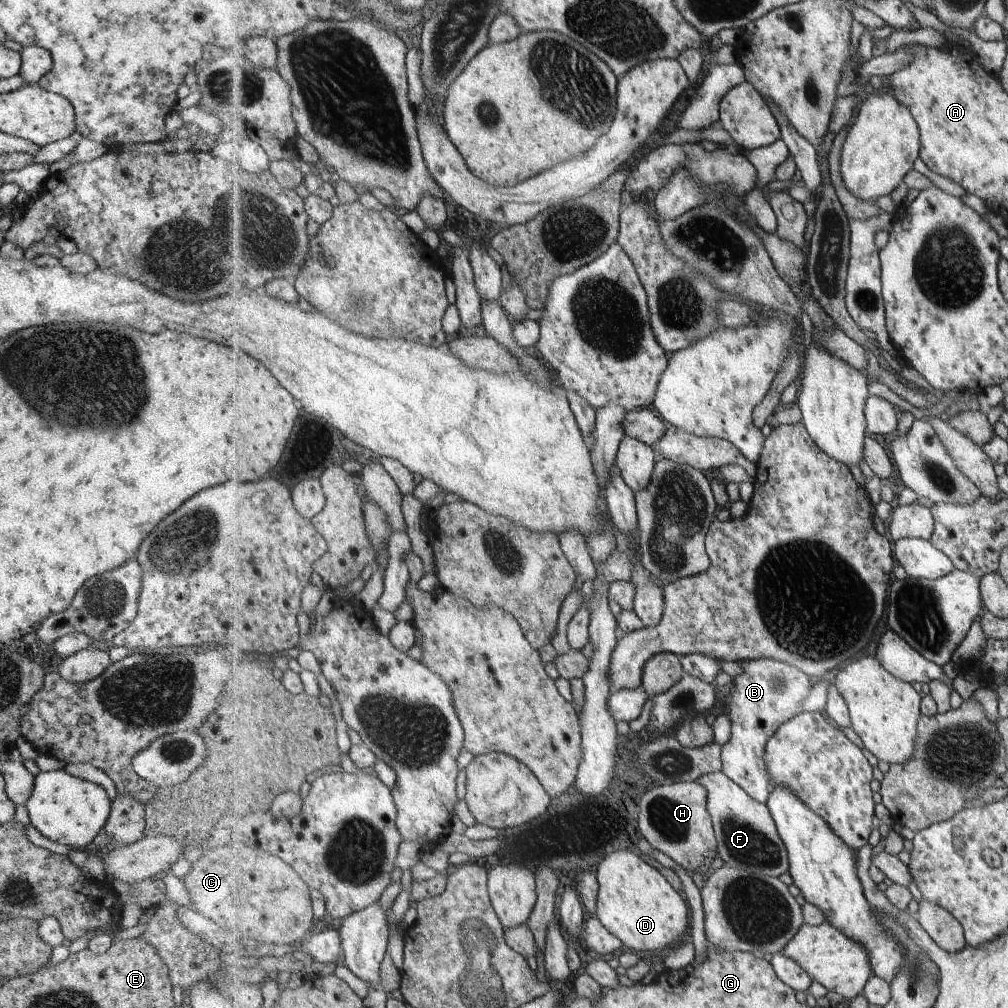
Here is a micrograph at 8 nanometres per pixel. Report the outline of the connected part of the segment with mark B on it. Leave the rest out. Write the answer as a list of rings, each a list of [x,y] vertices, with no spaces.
[[[753,659],[739,662],[740,672],[734,674],[728,695],[724,700],[724,713],[732,722],[730,739],[722,746],[723,774],[738,782],[755,800],[766,803],[771,794],[770,774],[768,773],[764,754],[766,744],[775,732],[787,721],[803,713],[803,697],[811,689],[814,678],[796,666],[775,659]]]

